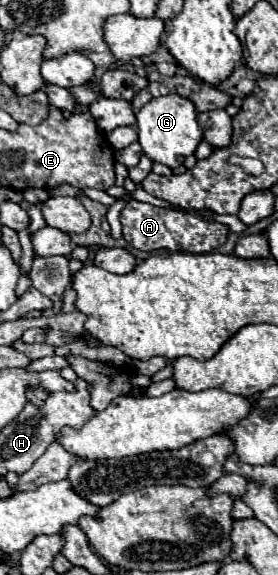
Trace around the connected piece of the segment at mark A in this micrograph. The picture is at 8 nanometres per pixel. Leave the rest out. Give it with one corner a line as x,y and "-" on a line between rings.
128,201
120,213
120,223
122,223
122,235
132,247
152,253
158,249
168,249
168,251
186,251
186,253
208,253
214,245
222,245
228,235
228,227
218,223
218,221
206,221
196,215
188,215
182,211
174,209
162,209
154,207
150,203
140,203
140,201

